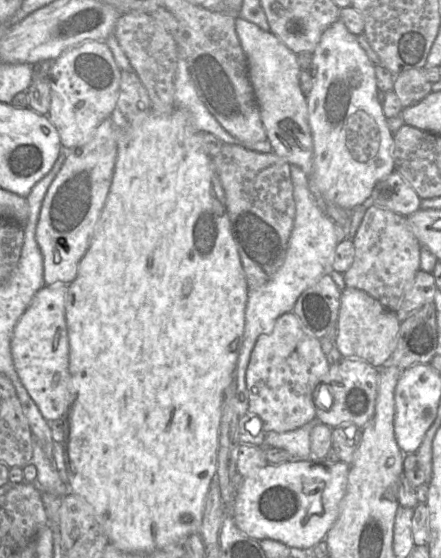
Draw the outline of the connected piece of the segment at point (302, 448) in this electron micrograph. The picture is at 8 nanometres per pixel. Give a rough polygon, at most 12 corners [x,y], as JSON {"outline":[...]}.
{"outline":[[314,418],[287,432],[265,432],[264,447],[288,451],[295,460],[314,460],[310,433]]}

